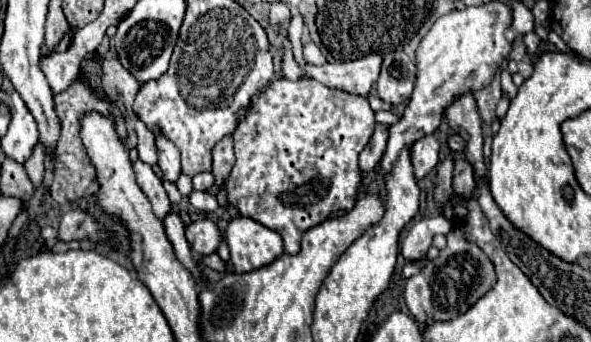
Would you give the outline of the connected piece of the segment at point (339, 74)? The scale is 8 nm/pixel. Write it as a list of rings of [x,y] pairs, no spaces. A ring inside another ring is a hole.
[[[370,53],[356,61],[346,63],[324,63],[324,65],[304,65],[304,71],[310,79],[324,83],[330,89],[340,89],[346,93],[368,95],[372,83],[380,75],[382,55]]]

